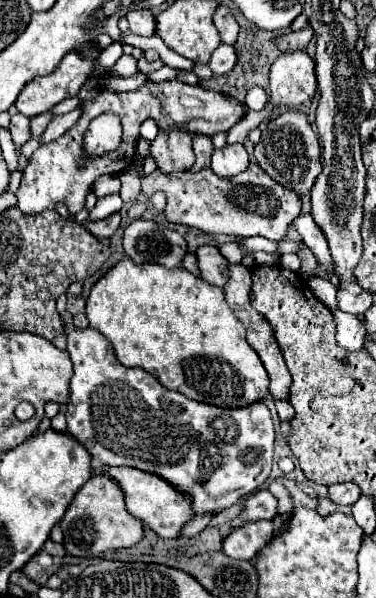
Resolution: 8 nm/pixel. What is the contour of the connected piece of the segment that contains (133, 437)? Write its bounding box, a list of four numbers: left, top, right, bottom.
[61,310,275,516]

